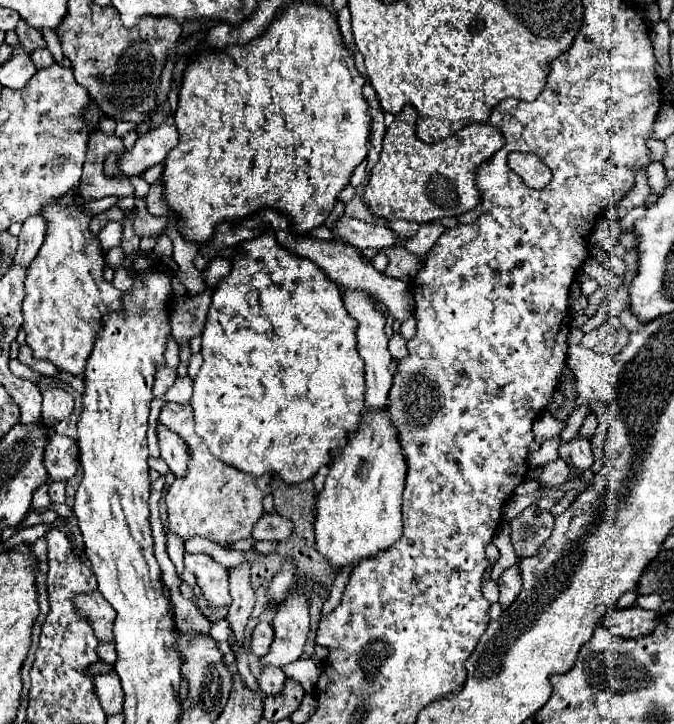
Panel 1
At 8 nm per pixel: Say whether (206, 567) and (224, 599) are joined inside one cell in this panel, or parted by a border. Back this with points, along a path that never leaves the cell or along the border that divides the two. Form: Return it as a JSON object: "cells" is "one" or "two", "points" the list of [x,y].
{"cells":"one","points":[[210,586]]}

